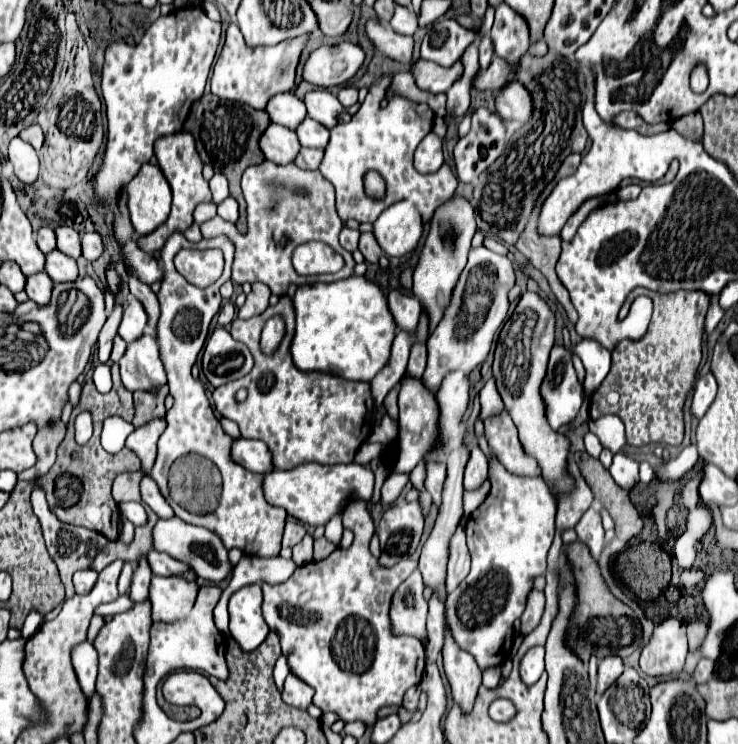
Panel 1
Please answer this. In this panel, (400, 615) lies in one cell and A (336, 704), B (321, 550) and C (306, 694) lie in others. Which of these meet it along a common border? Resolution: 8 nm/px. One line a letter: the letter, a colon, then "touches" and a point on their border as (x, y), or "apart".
A: touches (390, 617)
B: apart
C: apart

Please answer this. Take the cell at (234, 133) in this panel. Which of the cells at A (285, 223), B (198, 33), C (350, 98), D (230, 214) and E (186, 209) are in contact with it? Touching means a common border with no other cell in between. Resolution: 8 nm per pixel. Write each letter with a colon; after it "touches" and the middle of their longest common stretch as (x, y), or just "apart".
A: touches (254, 164)
B: touches (189, 111)
C: apart
D: touches (234, 198)
E: touches (195, 144)

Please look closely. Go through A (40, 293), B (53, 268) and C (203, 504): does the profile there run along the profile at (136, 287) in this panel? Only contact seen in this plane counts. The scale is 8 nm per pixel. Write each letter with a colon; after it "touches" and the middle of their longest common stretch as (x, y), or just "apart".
A: apart
B: apart
C: touches (159, 311)

